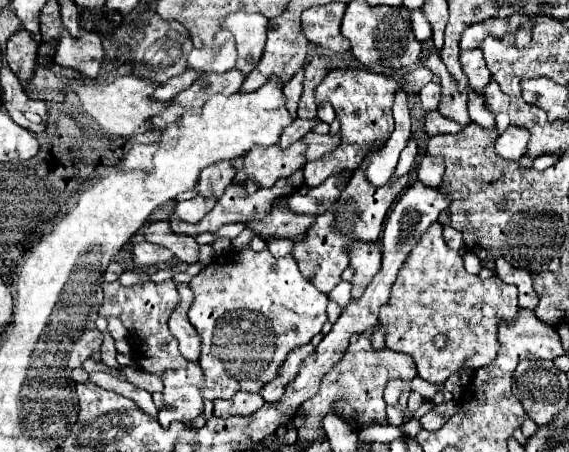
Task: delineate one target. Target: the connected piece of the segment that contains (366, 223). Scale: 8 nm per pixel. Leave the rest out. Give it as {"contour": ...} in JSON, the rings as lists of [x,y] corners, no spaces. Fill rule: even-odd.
{"contour":[[[369,157],[363,161],[363,165],[359,169],[353,171],[349,185],[343,189],[343,193],[331,205],[331,209],[325,211],[323,215],[315,217],[315,223],[309,227],[305,237],[293,239],[291,257],[297,261],[303,277],[309,279],[323,293],[329,293],[341,281],[341,273],[349,267],[347,247],[351,247],[351,243],[355,243],[355,241],[363,241],[363,243],[379,241],[381,225],[387,217],[387,211],[397,201],[397,197],[409,187],[407,175],[401,179],[391,179],[383,187],[373,187],[363,175],[367,163],[369,163]]]}

